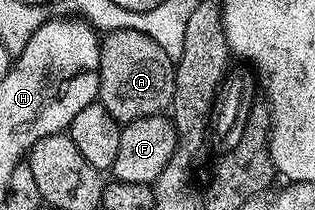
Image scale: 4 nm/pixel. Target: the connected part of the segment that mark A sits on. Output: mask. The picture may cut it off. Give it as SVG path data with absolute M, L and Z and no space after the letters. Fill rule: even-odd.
M118 29L102 38L99 47L99 96L97 101L98 104L105 107L105 111L109 111L109 115L113 115L113 119L126 123L142 117L162 114L170 110L174 94L175 62L169 59L169 55L165 55L165 51L161 51L161 47L157 47L157 43L153 43L153 39L149 39L149 35L132 29Z

